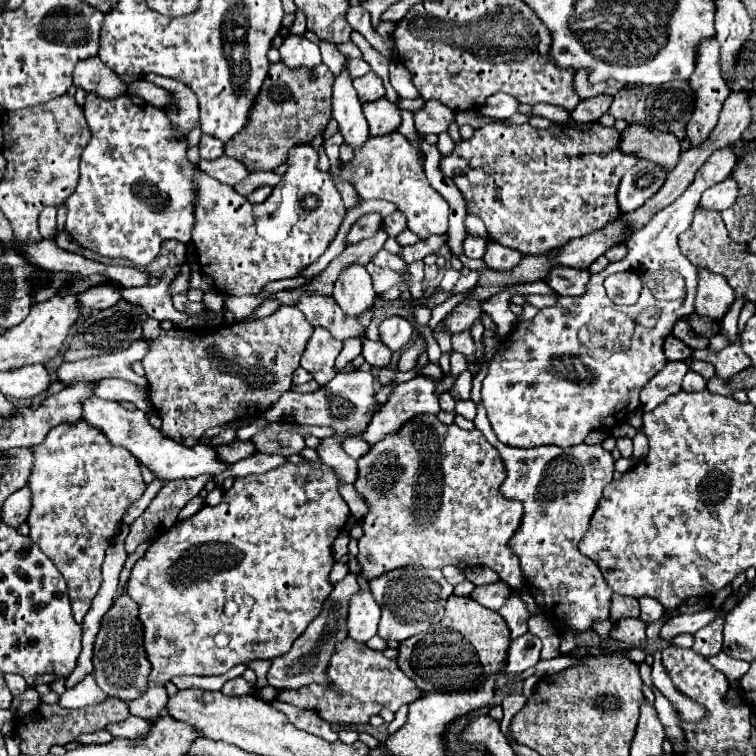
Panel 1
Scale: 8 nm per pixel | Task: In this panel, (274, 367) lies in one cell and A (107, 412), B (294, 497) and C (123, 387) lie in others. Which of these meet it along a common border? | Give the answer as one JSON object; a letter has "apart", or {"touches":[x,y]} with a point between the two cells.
{"A":{"touches":[176,441]},"B":"apart","C":{"touches":[149,400]}}

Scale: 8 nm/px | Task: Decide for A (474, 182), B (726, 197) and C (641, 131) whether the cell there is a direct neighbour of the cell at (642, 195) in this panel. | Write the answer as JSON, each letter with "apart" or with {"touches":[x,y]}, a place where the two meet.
{"A":{"touches":[619,184]},"B":"apart","C":{"touches":[653,161]}}

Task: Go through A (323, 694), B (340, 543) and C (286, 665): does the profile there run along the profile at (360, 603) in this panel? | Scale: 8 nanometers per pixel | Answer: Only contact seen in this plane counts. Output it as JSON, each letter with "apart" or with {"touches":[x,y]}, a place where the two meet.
{"A":{"touches":[355,640]},"B":"apart","C":{"touches":[347,612]}}

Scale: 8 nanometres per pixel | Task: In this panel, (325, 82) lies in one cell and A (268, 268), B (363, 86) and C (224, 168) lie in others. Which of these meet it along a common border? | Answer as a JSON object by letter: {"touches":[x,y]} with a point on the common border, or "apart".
{"A":{"touches":[294,147]},"B":"apart","C":{"touches":[239,161]}}

